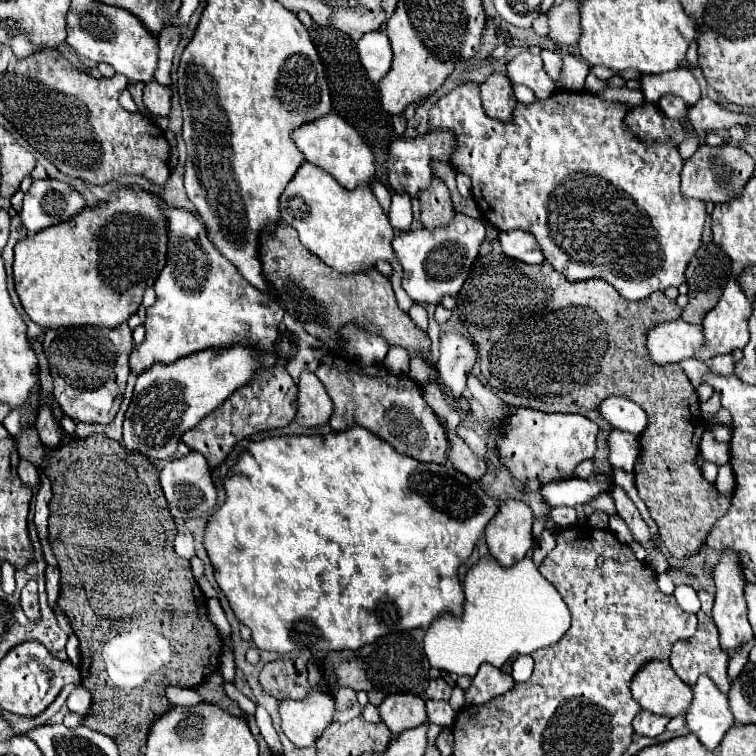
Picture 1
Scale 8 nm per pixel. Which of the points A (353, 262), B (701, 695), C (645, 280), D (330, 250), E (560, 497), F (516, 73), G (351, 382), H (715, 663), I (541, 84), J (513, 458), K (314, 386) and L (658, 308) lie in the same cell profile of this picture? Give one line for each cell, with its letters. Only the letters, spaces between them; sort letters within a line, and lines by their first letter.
A D
B
C
E
F I
G
H
J
K
L

